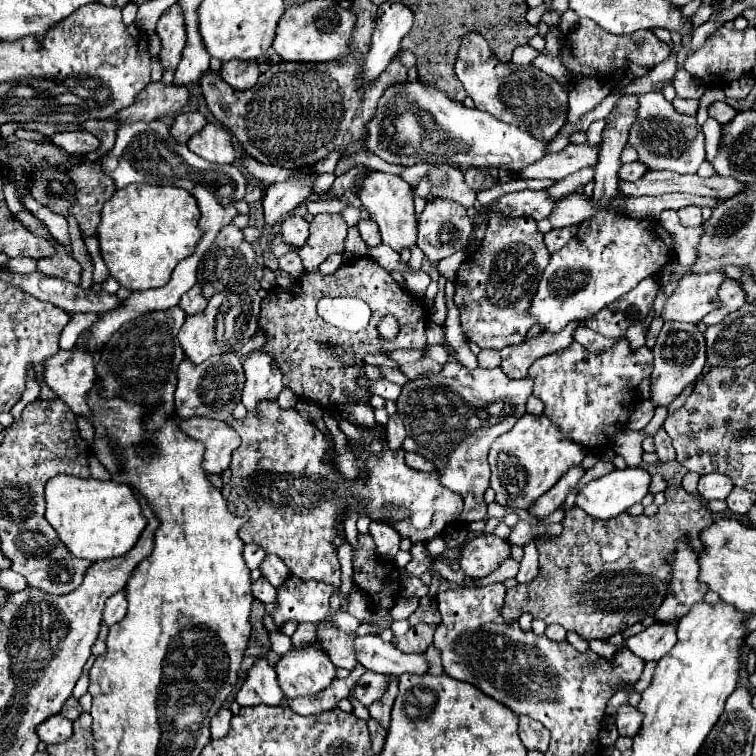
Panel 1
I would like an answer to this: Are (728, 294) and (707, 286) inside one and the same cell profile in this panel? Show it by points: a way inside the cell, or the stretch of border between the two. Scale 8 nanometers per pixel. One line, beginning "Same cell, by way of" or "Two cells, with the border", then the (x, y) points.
Two cells, with the border (702, 320), (713, 310), (720, 308), (721, 300), (719, 300), (718, 289), (726, 277)

